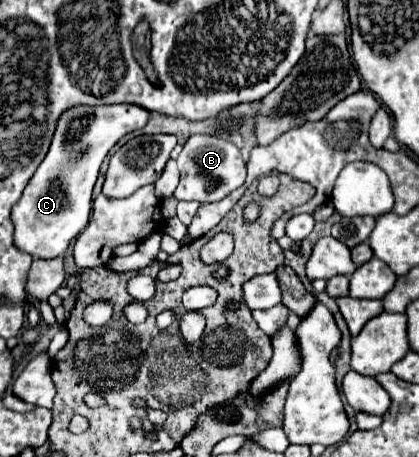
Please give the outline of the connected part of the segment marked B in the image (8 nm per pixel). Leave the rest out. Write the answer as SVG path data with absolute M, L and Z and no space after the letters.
M192 135L178 157L180 185L174 191L174 197L180 201L198 201L212 203L238 189L246 179L246 163L240 149L216 135Z

